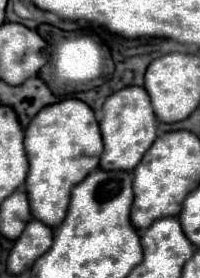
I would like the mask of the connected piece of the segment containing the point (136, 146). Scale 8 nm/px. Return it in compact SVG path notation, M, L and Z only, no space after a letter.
M124 87L112 93L102 107L100 133L104 151L100 157L100 169L104 171L132 171L142 155L148 151L152 141L156 139L156 115L150 107L150 97L144 87Z

